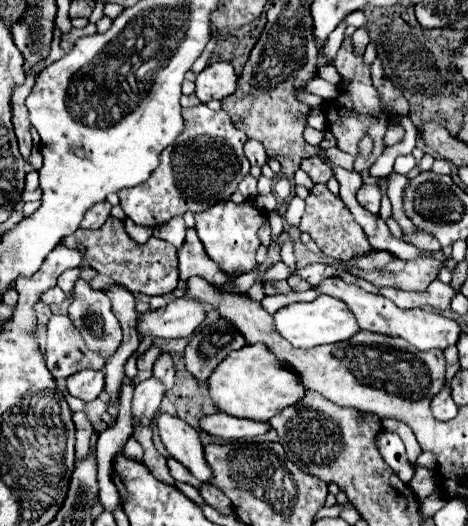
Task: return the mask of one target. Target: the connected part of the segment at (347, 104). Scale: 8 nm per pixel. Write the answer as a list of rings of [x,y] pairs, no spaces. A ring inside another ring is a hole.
[[[351,38],[343,40],[343,44],[341,44],[341,48],[339,48],[335,60],[333,60],[333,66],[337,68],[341,80],[337,84],[339,96],[335,100],[329,100],[323,108],[323,112],[327,116],[327,128],[337,138],[337,148],[355,156],[355,170],[365,172],[365,170],[371,168],[371,164],[385,150],[385,140],[383,138],[385,138],[385,132],[391,124],[391,112],[383,106],[381,94],[371,82],[371,66],[367,66],[363,62],[363,56],[353,50],[353,40]],[[363,136],[371,136],[373,142],[375,142],[375,148],[373,148],[373,152],[367,160],[357,158],[357,144]]]

